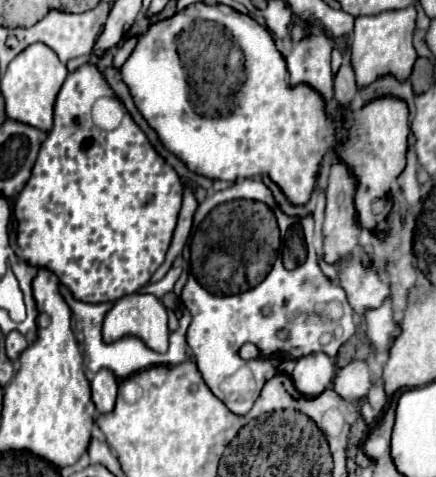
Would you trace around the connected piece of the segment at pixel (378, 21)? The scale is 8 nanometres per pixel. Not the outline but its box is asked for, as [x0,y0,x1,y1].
[350,7,418,87]

